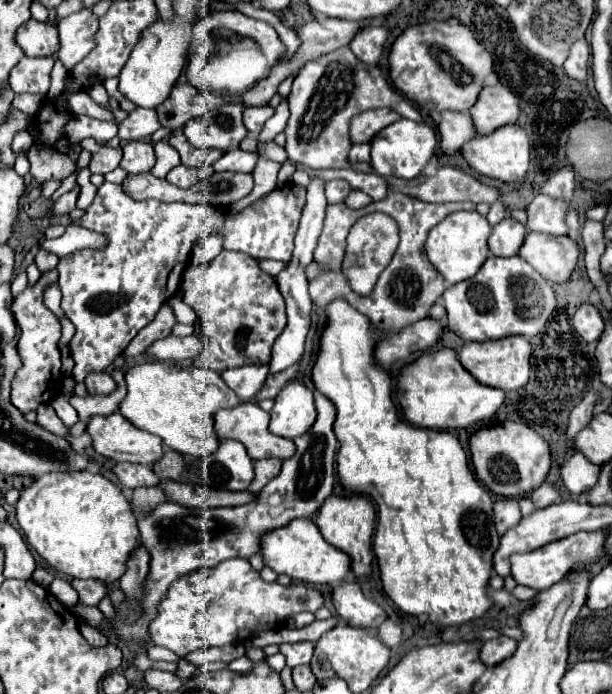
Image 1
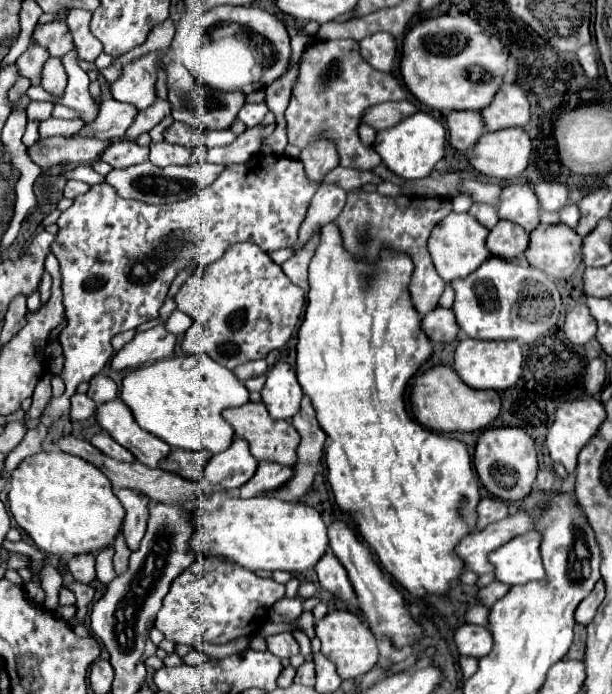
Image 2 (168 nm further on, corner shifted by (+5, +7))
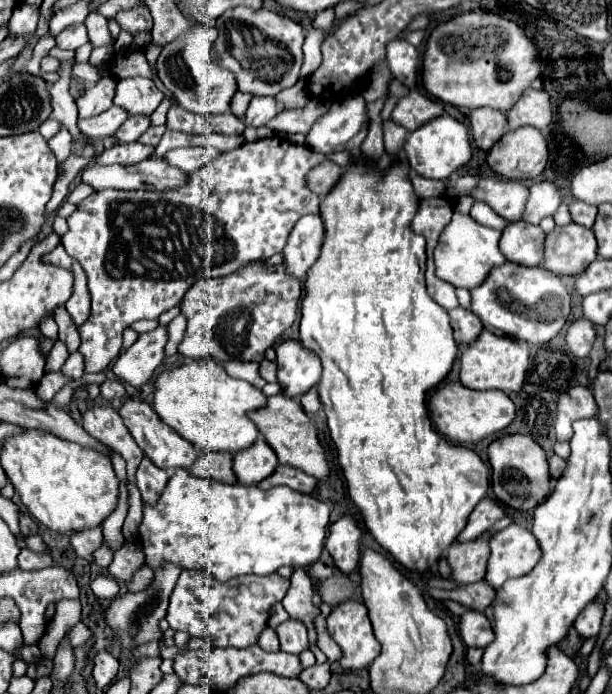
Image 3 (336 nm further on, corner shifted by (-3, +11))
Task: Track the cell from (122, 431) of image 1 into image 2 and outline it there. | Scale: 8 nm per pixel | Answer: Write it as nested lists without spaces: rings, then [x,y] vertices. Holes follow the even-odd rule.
[[[121,399],[99,405],[95,421],[105,433],[109,433],[119,445],[131,451],[137,461],[147,467],[157,467],[159,461],[171,451],[165,441],[137,425],[131,409]]]

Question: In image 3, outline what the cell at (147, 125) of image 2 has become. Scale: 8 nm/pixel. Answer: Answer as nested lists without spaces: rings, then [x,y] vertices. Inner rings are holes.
[[[129,117],[119,129],[117,133],[113,133],[113,139],[117,139],[119,143],[131,143],[137,141],[149,127],[149,117]]]

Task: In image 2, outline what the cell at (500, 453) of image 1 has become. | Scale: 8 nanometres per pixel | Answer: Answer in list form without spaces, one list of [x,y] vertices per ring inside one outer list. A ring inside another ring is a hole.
[[[495,427],[495,429],[485,429],[483,435],[477,441],[473,463],[477,469],[477,475],[483,483],[483,487],[505,501],[517,501],[523,499],[529,491],[531,485],[537,477],[539,463],[537,463],[537,451],[535,451],[535,441],[531,439],[529,433],[525,433],[519,427]]]

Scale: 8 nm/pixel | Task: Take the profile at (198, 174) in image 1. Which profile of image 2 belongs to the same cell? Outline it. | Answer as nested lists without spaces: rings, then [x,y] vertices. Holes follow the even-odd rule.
[[[165,141],[153,143],[151,145],[151,163],[157,167],[184,165],[188,162],[189,153],[191,153],[191,149],[180,145],[165,143]]]

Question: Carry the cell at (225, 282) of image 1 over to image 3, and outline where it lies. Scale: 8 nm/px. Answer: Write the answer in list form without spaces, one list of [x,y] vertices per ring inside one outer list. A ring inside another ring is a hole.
[[[263,261],[255,265],[247,265],[239,269],[239,273],[231,273],[219,279],[203,279],[197,281],[179,303],[181,315],[187,319],[187,331],[179,345],[179,353],[187,359],[205,359],[213,357],[219,361],[263,361],[265,351],[273,347],[279,337],[293,325],[297,317],[297,305],[301,299],[301,281],[297,277],[287,277],[281,265],[265,267]]]

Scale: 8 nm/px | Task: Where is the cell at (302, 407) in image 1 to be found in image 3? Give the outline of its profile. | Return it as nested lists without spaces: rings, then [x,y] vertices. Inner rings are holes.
[[[287,339],[277,345],[277,377],[287,397],[307,393],[321,379],[321,361],[315,353],[305,349],[301,341]]]

